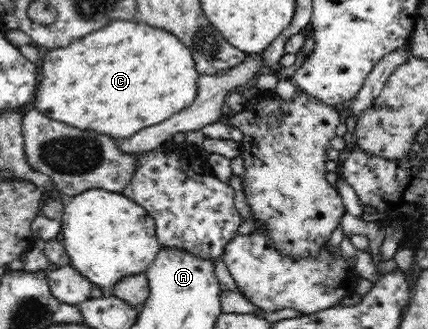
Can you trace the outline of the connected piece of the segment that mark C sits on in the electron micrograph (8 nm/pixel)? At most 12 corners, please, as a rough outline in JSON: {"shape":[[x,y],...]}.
{"shape":[[115,19],[38,64],[39,113],[117,141],[189,107],[178,37]]}

